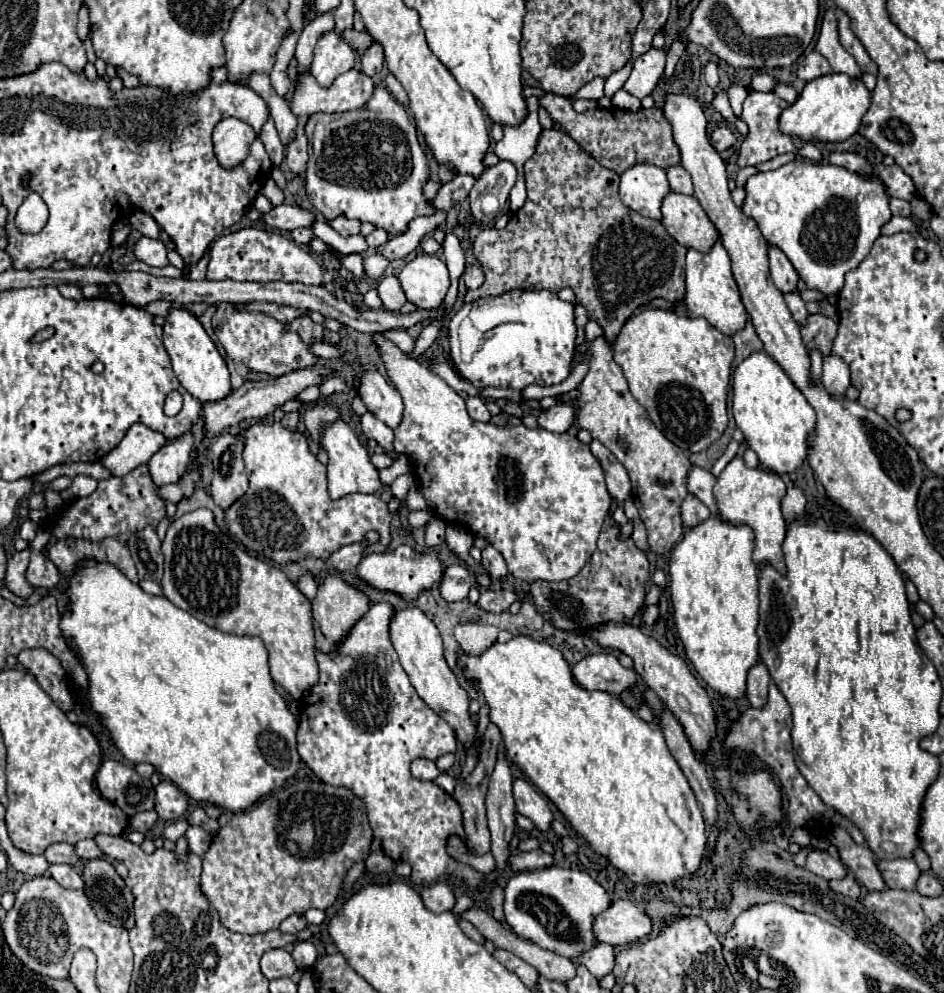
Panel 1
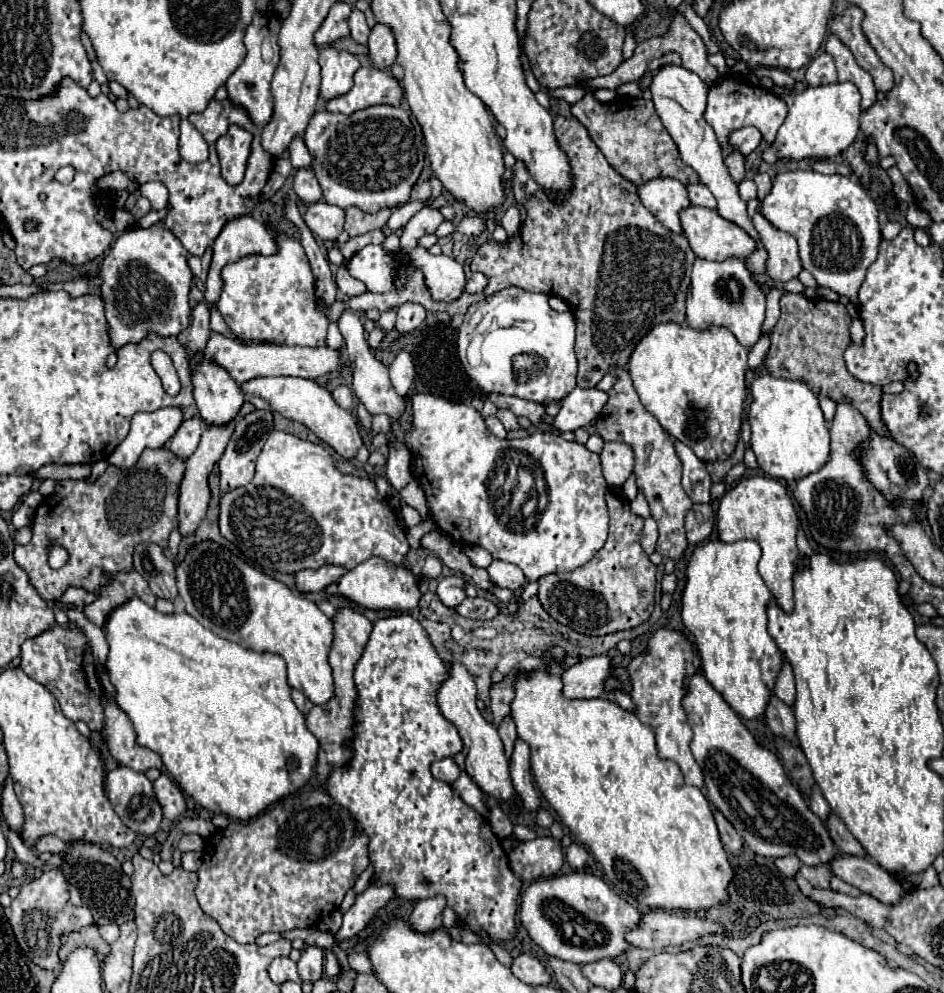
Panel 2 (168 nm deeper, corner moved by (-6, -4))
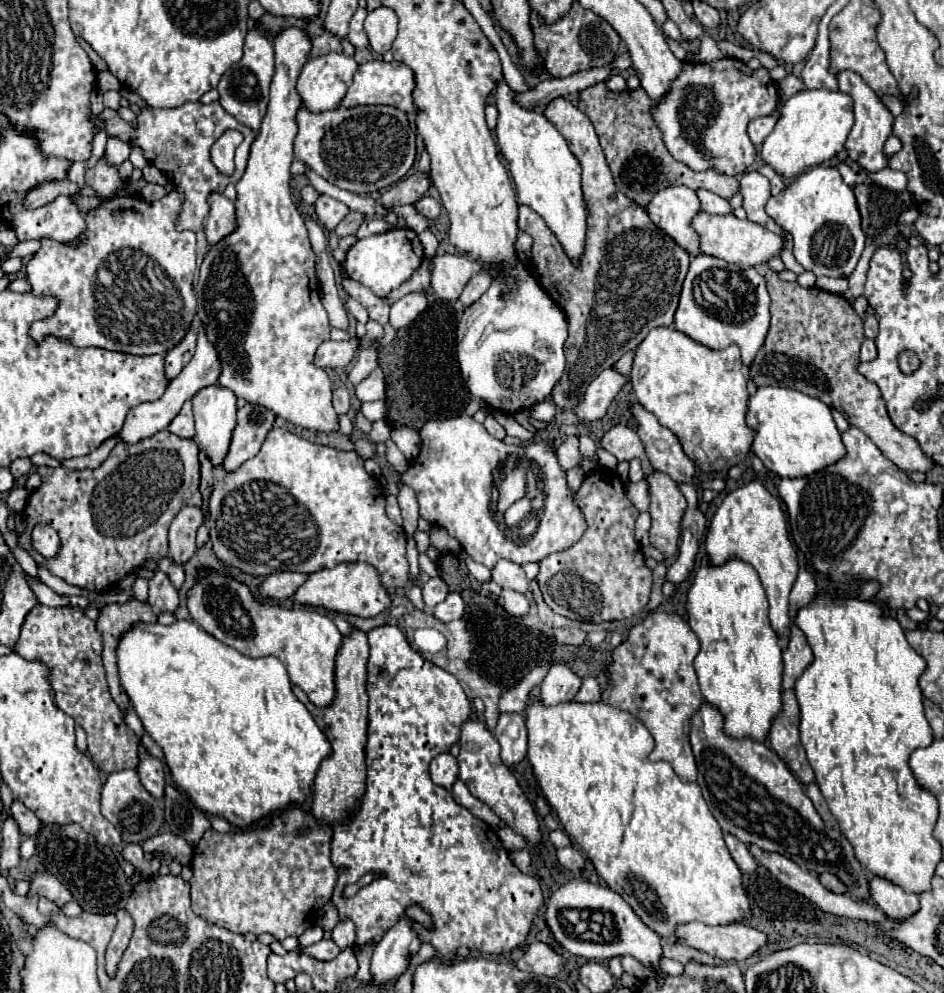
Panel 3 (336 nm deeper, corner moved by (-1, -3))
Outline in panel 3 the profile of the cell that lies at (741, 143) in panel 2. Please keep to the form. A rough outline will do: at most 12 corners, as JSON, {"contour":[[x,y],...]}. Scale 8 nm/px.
{"contour":[[779,113],[749,123],[747,135],[755,147],[773,131]]}

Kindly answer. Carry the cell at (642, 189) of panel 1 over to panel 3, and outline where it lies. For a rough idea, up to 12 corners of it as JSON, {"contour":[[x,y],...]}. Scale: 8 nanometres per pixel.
{"contour":[[679,185],[657,191],[647,213],[691,255],[701,255],[691,219],[695,191]]}

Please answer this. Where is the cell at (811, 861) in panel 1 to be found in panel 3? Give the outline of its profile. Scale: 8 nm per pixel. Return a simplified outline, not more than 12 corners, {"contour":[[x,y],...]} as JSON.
{"contour":[[869,875],[875,905],[893,919],[919,909],[917,893]]}

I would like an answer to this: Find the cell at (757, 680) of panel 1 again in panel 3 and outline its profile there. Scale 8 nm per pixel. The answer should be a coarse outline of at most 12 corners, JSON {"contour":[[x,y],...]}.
{"contour":[[783,693],[771,723],[771,749],[805,787],[815,781],[799,745],[799,705]]}

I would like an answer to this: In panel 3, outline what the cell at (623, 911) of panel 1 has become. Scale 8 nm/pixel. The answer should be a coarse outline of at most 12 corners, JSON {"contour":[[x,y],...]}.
{"contour":[[743,923],[675,927],[679,943],[725,961],[747,959],[767,943]]}

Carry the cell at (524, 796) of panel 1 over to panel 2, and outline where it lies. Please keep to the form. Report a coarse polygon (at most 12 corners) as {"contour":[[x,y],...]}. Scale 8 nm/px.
{"contour":[[516,738],[512,784],[526,810],[540,806],[530,774],[530,746]]}

